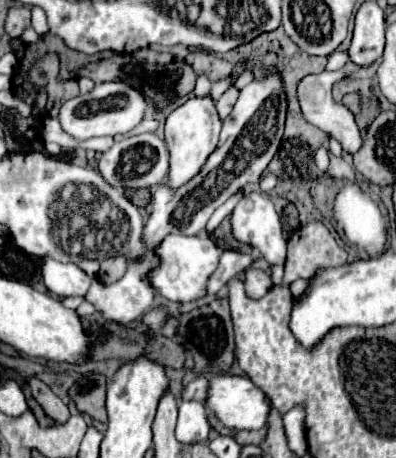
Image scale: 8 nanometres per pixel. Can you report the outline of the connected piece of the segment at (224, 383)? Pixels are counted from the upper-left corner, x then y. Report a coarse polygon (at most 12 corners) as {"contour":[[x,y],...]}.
{"contour":[[216,375],[204,405],[230,429],[262,429],[270,409],[246,375]]}

